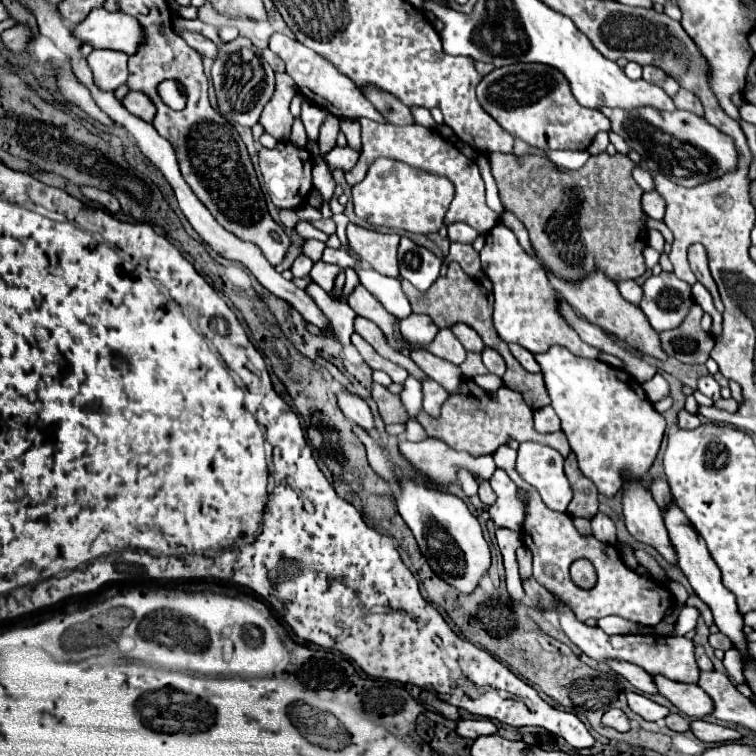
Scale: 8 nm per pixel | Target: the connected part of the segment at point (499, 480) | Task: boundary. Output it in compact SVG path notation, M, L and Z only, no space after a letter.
M497 469L491 477L491 487L497 493L495 505L491 505L489 513L495 527L507 527L513 531L521 531L523 525L523 509L515 495L515 485L503 469Z

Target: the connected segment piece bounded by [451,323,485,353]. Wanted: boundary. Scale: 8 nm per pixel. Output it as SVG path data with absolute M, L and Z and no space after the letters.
M455 323L455 325L451 327L451 331L453 331L453 335L461 341L461 345L463 345L467 351L481 353L481 349L485 347L485 343L483 343L481 337L477 335L477 331L471 329L471 327L465 325L465 323Z

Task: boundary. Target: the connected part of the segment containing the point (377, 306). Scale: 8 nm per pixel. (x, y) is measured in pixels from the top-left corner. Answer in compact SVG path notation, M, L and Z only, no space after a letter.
M357 285L355 291L347 297L347 303L353 307L353 311L365 319L371 319L373 323L377 323L381 327L381 331L385 333L385 337L389 339L393 349L399 349L399 345L393 339L393 315L387 313L383 309L383 305L363 287Z

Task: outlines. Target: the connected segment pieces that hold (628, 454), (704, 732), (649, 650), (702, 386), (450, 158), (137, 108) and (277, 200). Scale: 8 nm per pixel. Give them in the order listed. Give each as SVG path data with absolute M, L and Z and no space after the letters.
M553 345L549 351L535 355L535 359L541 365L541 373L545 375L545 385L551 397L551 407L559 415L561 429L567 435L569 445L577 455L579 469L583 471L587 479L595 483L597 491L613 499L623 489L625 479L627 479L621 473L629 473L631 477L637 477L637 481L643 481L659 453L663 433L665 433L665 417L659 411L655 411L641 383L633 375L629 375L625 369L615 369L599 359L577 357L561 345Z
M693 719L691 721L691 733L707 743L725 743L725 741L737 741L741 739L739 731L729 729L729 727L721 727L715 723L707 723L703 719Z
M563 603L557 605L557 615L561 621L561 629L565 635L591 659L595 661L627 661L633 665L639 665L651 675L665 675L673 681L679 683L697 683L699 679L699 667L695 663L695 645L687 637L669 637L669 635L643 635L643 633L633 633L633 635L607 635L599 627L587 627L585 623L577 621L571 613L571 609Z
M711 375L699 379L699 391L701 391L703 395L711 397L711 399L719 399L719 397L721 397L721 395L719 395L719 383L717 383Z
M361 117L359 123L363 129L363 149L361 149L361 157L359 157L357 165L349 173L345 173L345 179L349 185L359 183L375 159L387 157L387 159L407 163L407 165L421 169L425 173L447 177L455 185L455 197L445 213L445 225L451 225L455 221L463 221L463 223L471 225L473 229L477 229L479 233L485 233L485 231L493 229L493 225L499 221L499 215L495 211L491 211L485 203L485 185L483 185L481 175L479 175L477 163L473 159L465 157L457 149L455 143L441 137L439 131L427 129L421 125L405 125L405 127L385 125L385 123L375 123L371 119L365 119L365 117Z
M129 91L121 103L123 103L123 107L125 107L129 113L137 115L139 119L143 119L143 121L147 121L147 123L153 123L155 105L153 105L151 99L145 97L143 93L139 93L139 91Z
M279 141L275 149L261 147L259 151L259 167L263 173L263 181L267 187L267 193L275 207L279 209L297 209L305 203L313 183L311 183L311 169L313 169L313 157L307 149L299 149L289 141Z

